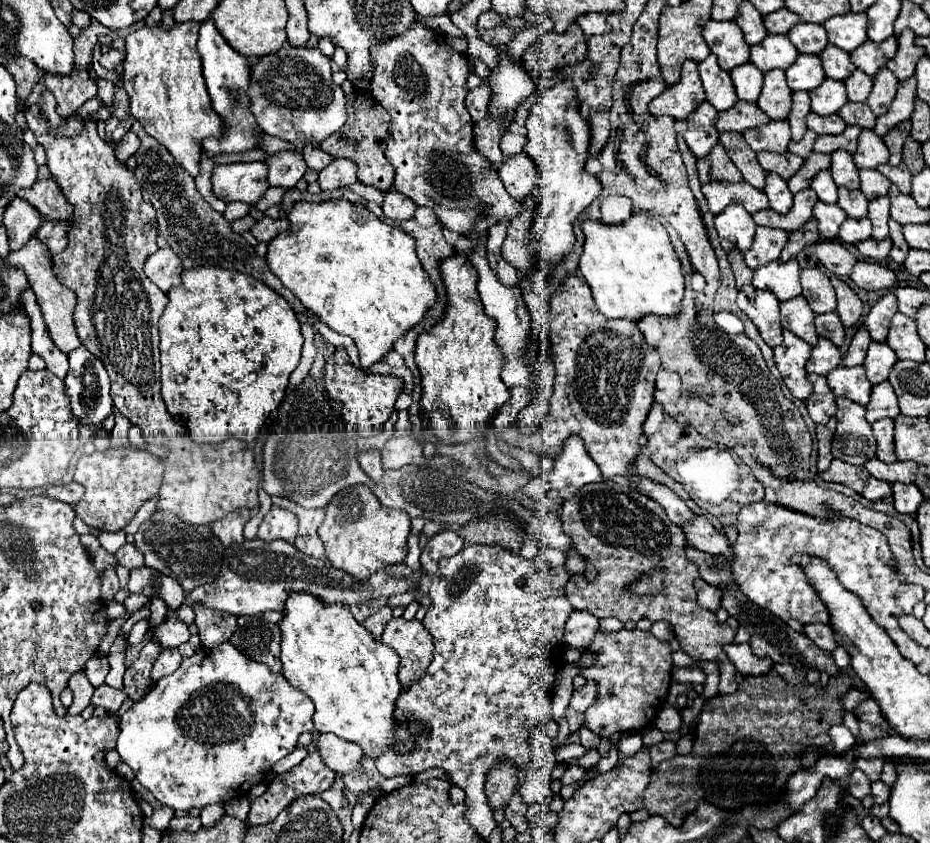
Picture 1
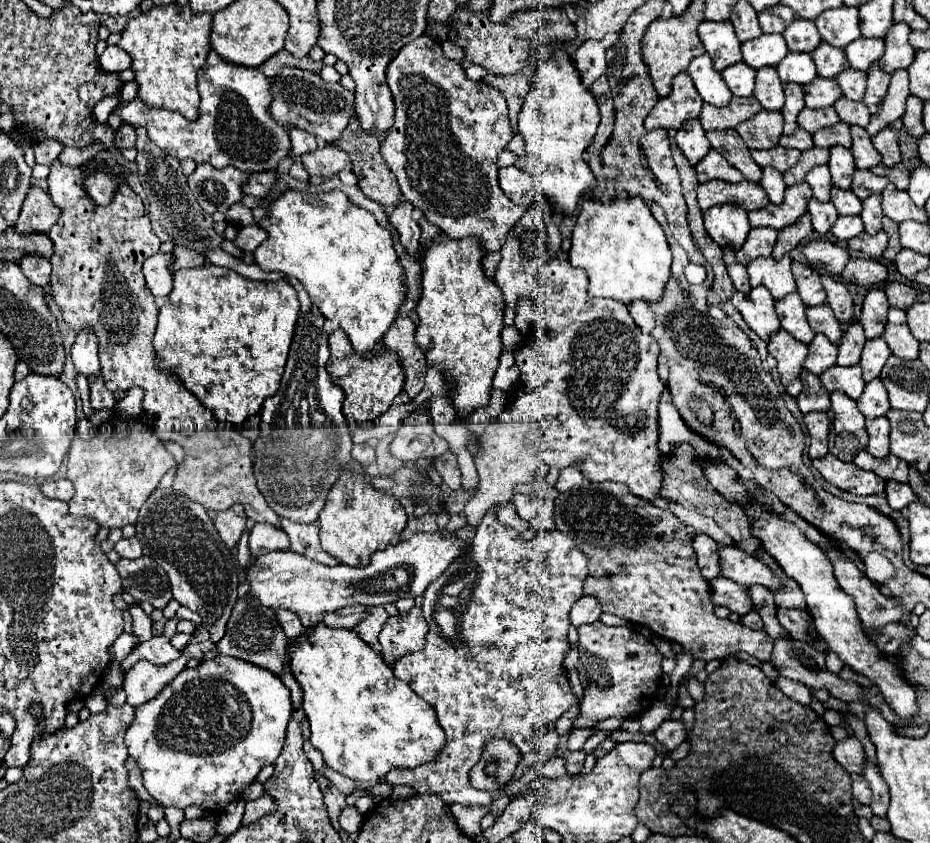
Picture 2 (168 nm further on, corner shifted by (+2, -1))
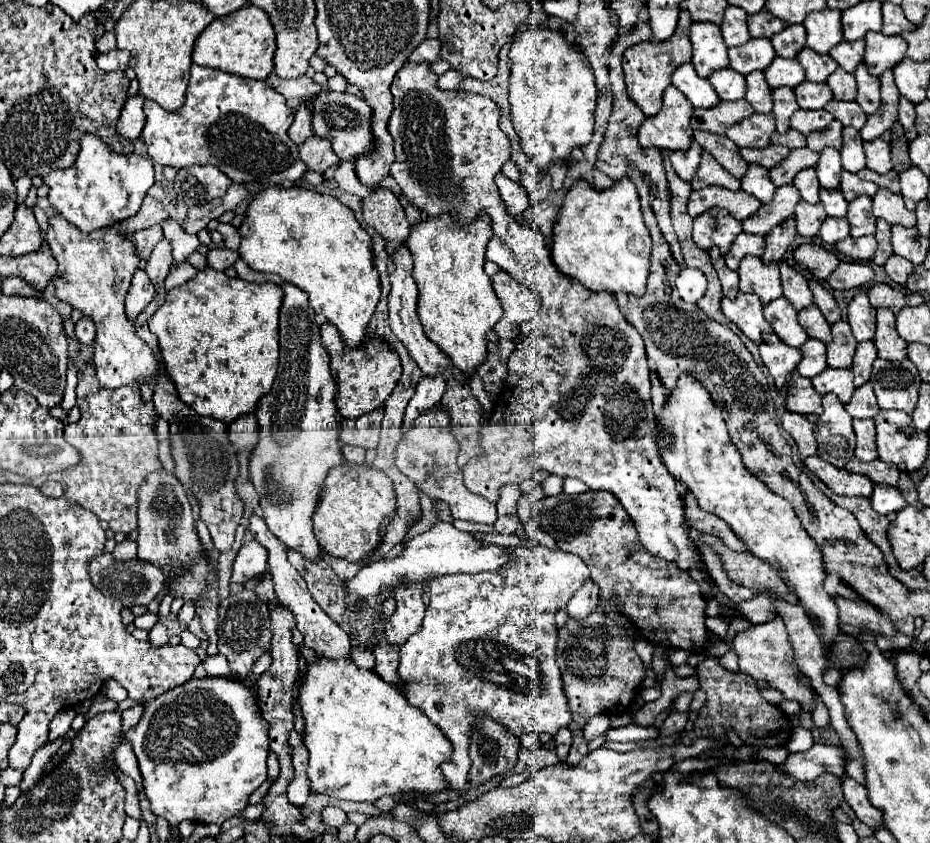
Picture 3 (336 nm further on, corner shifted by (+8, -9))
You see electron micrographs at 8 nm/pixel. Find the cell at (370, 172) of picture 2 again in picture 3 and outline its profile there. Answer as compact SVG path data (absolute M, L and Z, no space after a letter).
M376 188L364 202L364 222L374 228L390 246L392 250L398 250L404 246L408 234L410 234L410 224L404 216L404 208L400 206L396 194L392 194L388 188Z

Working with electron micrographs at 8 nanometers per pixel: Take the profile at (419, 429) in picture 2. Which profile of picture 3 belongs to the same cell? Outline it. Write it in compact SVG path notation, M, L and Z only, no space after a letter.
M422 376L422 380L418 382L418 388L406 408L406 416L404 416L404 428L410 428L412 422L426 410L434 408L440 398L446 392L446 380L442 380L442 376Z

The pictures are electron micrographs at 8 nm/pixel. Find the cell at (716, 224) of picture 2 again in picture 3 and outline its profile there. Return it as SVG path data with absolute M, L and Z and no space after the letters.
M710 208L694 218L694 242L702 250L718 246L722 256L730 250L734 238L742 232L742 224L722 208Z

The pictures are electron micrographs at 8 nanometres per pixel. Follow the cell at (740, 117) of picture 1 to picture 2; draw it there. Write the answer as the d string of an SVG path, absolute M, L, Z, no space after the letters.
M732 98L726 108L714 108L712 104L704 104L700 112L700 122L704 130L728 130L736 128L740 122L762 110L756 98Z

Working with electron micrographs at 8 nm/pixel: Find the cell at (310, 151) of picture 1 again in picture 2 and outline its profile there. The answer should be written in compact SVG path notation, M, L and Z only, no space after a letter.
M300 128L290 130L290 140L292 140L292 154L294 156L304 156L308 152L314 152L318 148L316 138Z

